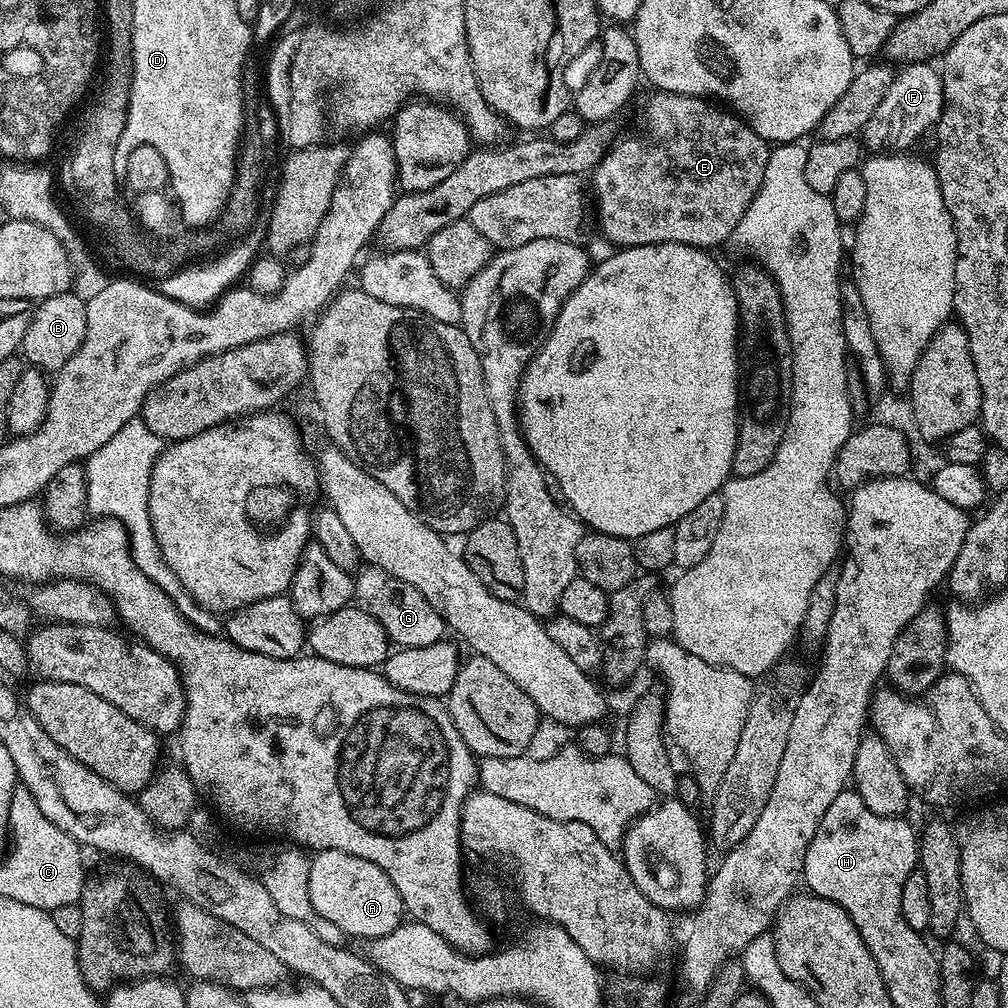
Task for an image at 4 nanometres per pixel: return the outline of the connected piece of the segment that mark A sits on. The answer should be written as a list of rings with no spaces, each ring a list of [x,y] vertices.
[[[342,850],[317,851],[310,860],[310,902],[314,910],[326,922],[334,922],[338,930],[345,936],[357,936],[361,942],[377,940],[390,934],[405,919],[404,903],[390,878],[374,862],[366,862],[366,858],[358,858],[354,854],[346,854]]]

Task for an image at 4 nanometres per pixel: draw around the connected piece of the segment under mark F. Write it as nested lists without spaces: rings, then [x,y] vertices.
[[[908,62],[903,65],[901,72],[897,71],[892,77],[890,88],[882,102],[878,102],[878,110],[870,114],[870,122],[866,122],[862,133],[862,144],[869,153],[891,154],[894,152],[908,152],[924,135],[931,133],[940,122],[940,115],[944,109],[944,77],[939,67],[931,68],[928,62]]]

